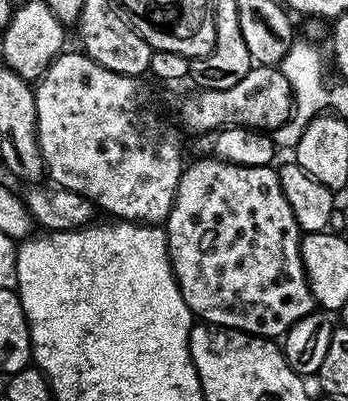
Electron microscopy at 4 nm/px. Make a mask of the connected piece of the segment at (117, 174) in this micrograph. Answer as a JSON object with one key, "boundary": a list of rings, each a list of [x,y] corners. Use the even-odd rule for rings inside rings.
{"boundary":[[[61,53],[34,87],[38,109],[36,132],[47,178],[55,186],[82,193],[101,212],[109,211],[112,214],[109,216],[117,220],[163,224],[172,208],[180,173],[186,166],[175,129],[160,119],[158,112],[148,108],[148,95],[140,88],[139,78],[114,73],[95,63],[89,55],[68,54]]]}

